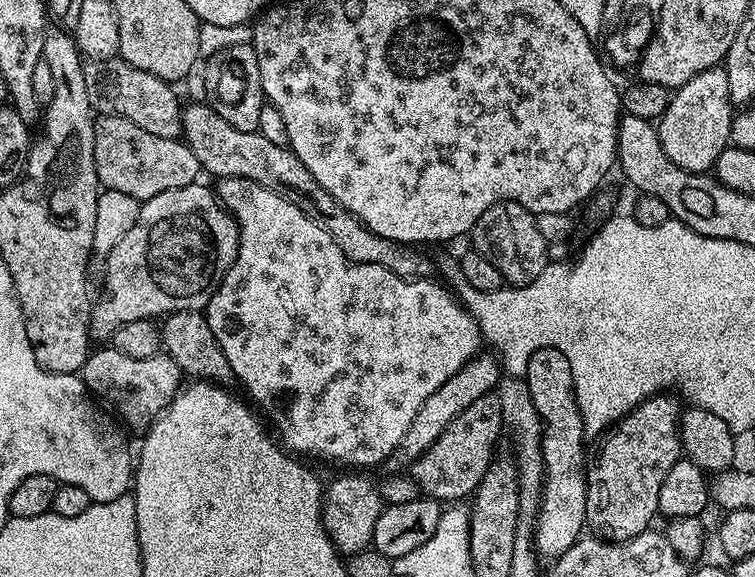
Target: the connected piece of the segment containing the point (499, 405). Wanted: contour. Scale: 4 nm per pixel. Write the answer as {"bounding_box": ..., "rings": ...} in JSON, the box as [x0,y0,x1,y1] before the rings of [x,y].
{"bounding_box":[410,391,505,502],"rings":[[[495,391],[488,392],[478,398],[478,402],[466,406],[466,410],[450,422],[438,442],[412,463],[410,475],[425,497],[441,502],[460,502],[463,496],[468,498],[475,493],[497,451],[500,428],[505,427],[504,406],[501,397],[496,395]]]}

